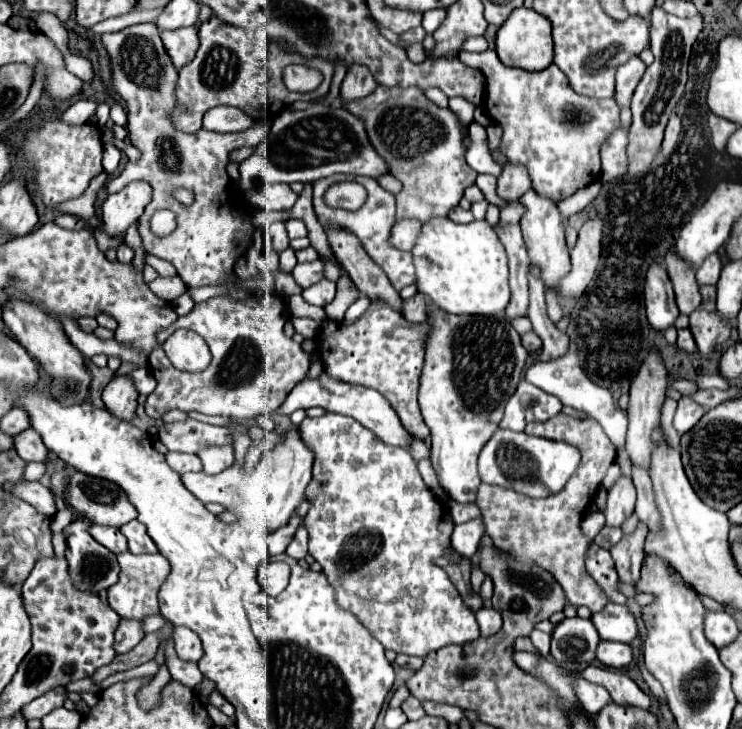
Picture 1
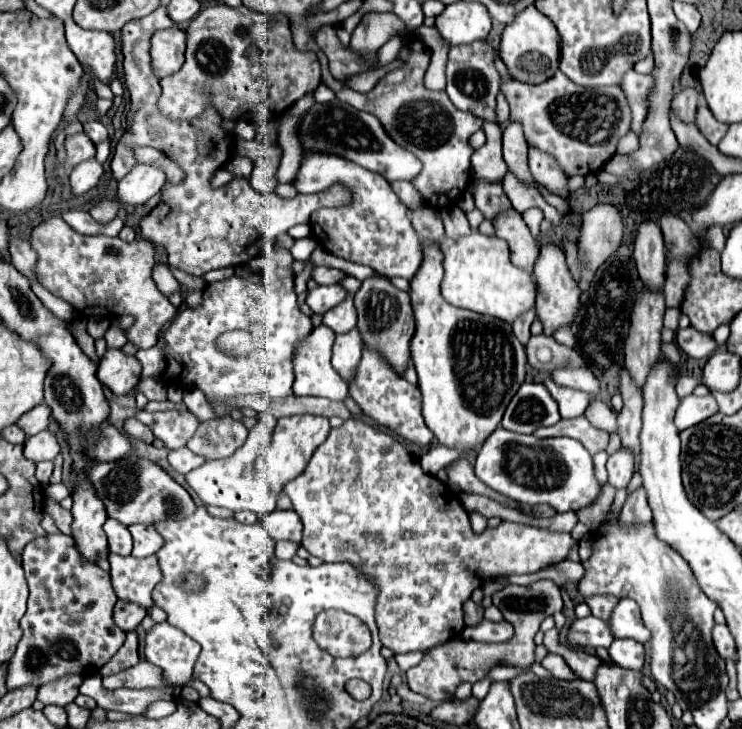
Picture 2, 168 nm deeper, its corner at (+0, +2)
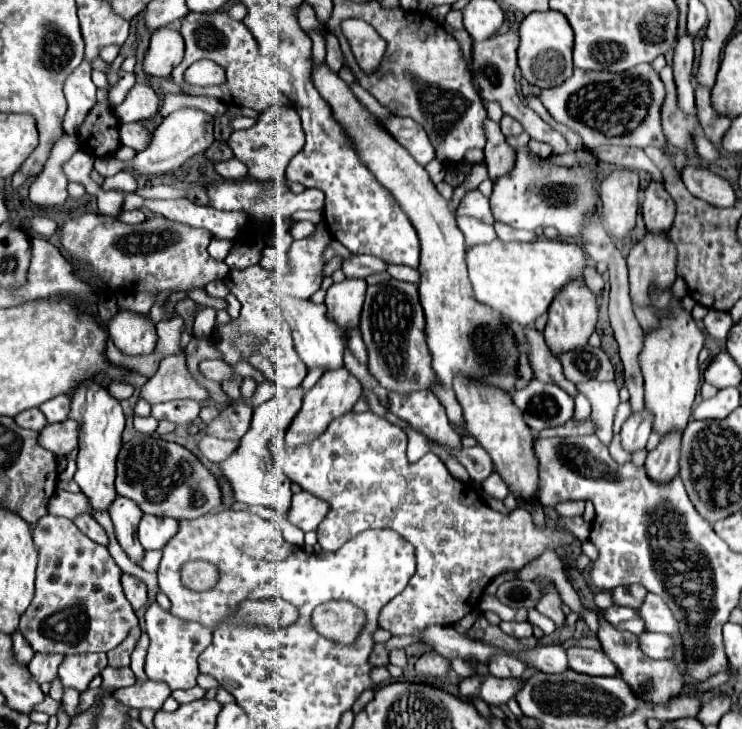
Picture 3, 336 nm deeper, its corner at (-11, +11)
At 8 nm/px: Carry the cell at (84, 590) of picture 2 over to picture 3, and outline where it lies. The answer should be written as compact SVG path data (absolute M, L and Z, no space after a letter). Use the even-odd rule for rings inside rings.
M44 516L32 530L32 538L38 550L38 566L36 566L36 594L28 610L20 620L20 632L28 640L30 648L36 654L88 654L88 652L110 652L116 648L128 632L138 626L138 618L122 592L122 570L112 560L106 546L92 542L84 536L76 524L68 518Z

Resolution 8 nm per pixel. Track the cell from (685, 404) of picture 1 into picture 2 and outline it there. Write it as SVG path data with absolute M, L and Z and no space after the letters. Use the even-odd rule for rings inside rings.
M689 395L689 397L681 399L681 405L675 415L675 427L679 431L689 429L715 413L719 413L719 409L717 409L717 401L713 395L705 395L705 397Z

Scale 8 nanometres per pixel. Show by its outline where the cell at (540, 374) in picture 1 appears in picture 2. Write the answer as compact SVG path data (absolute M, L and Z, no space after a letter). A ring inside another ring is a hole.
M545 379L545 387L551 393L551 397L559 403L559 413L563 419L573 419L585 413L589 405L589 395L583 391L559 387L553 383L553 379Z

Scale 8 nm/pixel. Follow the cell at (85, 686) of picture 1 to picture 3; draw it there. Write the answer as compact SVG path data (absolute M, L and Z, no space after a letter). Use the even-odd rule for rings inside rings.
M146 680L142 684L134 684L134 686L116 690L114 698L120 704L128 706L128 708L152 708L152 710L158 710L158 708L162 708L164 700L170 694L172 694L172 690L168 688L168 684Z

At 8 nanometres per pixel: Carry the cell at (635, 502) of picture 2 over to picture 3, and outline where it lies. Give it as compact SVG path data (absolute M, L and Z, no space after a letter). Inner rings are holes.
M680 436L664 440L658 444L646 458L646 474L656 484L668 484L678 474L678 456L680 456Z

